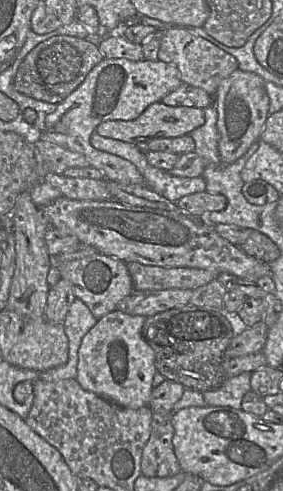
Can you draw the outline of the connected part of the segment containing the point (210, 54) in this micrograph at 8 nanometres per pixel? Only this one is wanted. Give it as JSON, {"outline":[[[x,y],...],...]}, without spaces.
{"outline":[[[169,26],[167,29],[165,29],[163,31],[163,36],[162,36],[161,44],[160,44],[160,48],[159,48],[159,51],[158,51],[158,60],[161,60],[161,61],[169,63],[169,64],[174,64],[178,68],[178,70],[180,72],[180,77],[181,77],[182,83],[187,83],[189,85],[195,86],[195,87],[199,87],[199,88],[203,89],[204,91],[206,91],[208,94],[210,94],[211,96],[213,96],[213,104],[214,104],[214,95],[215,95],[215,93],[216,93],[219,85],[231,73],[233,73],[235,70],[238,69],[238,63],[237,63],[237,60],[235,59],[235,57],[233,57],[229,53],[227,53],[227,52],[219,49],[217,46],[215,46],[214,44],[212,44],[208,40],[202,38],[201,36],[193,34],[187,28],[180,27],[180,26]]]}

